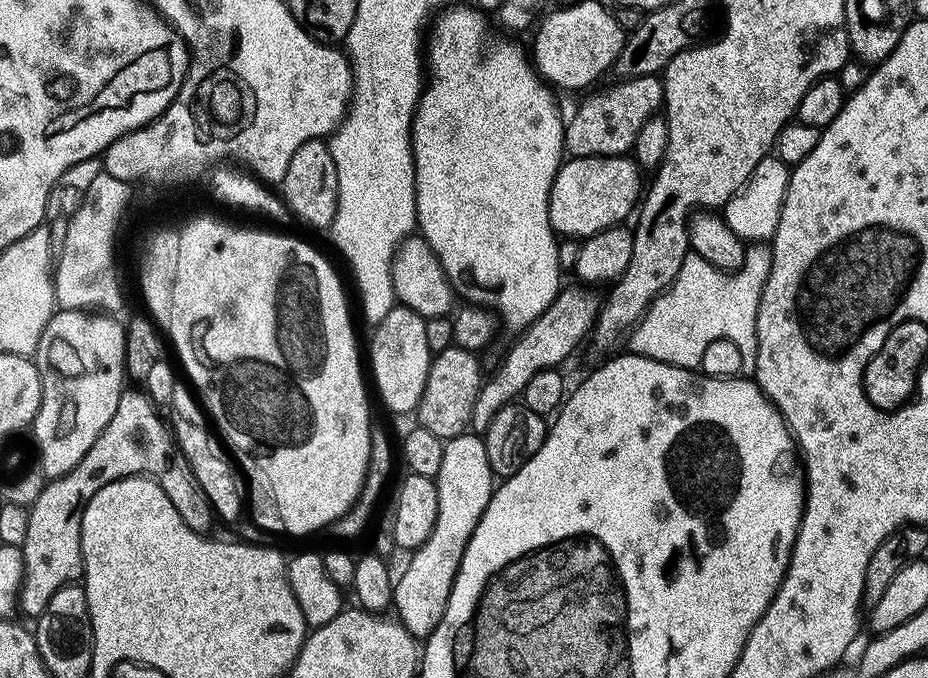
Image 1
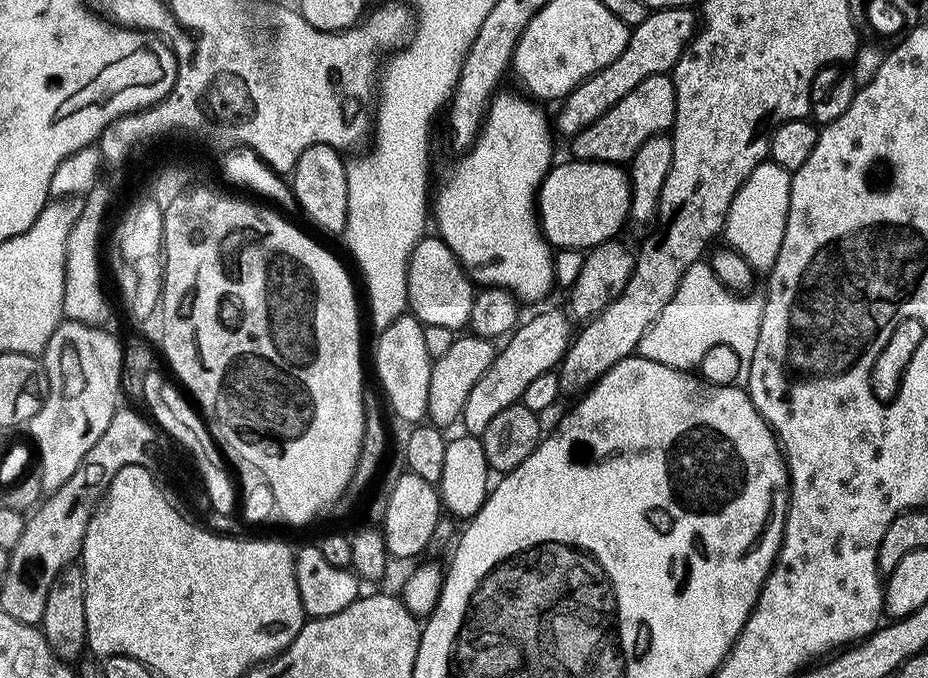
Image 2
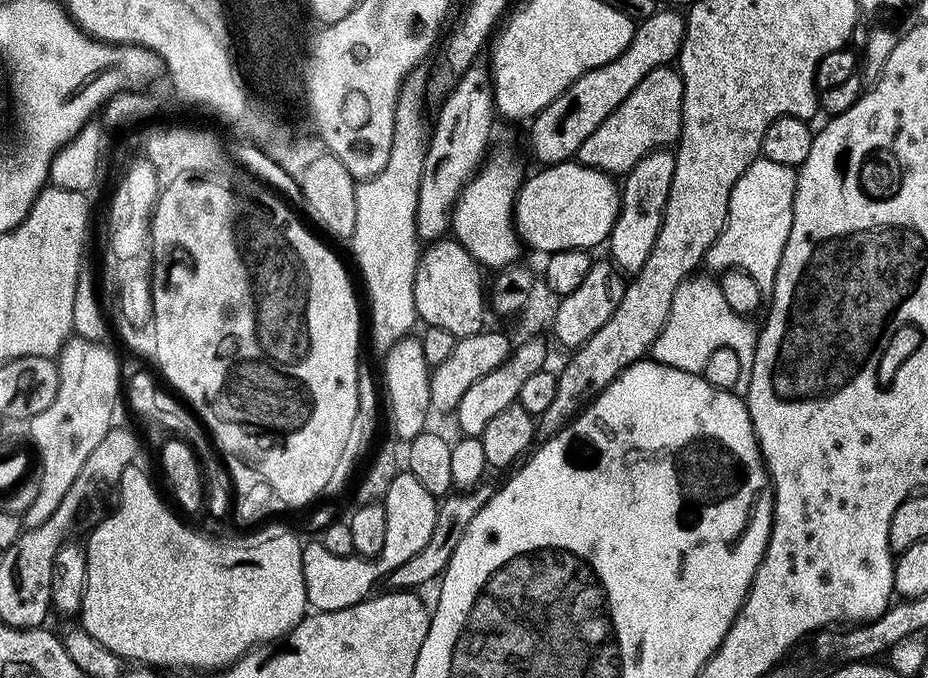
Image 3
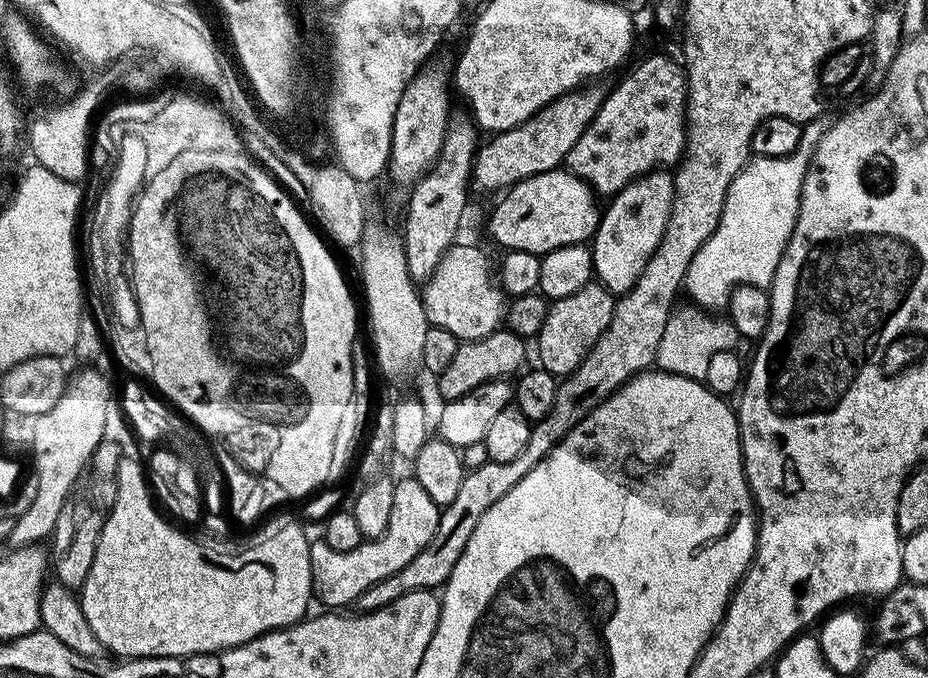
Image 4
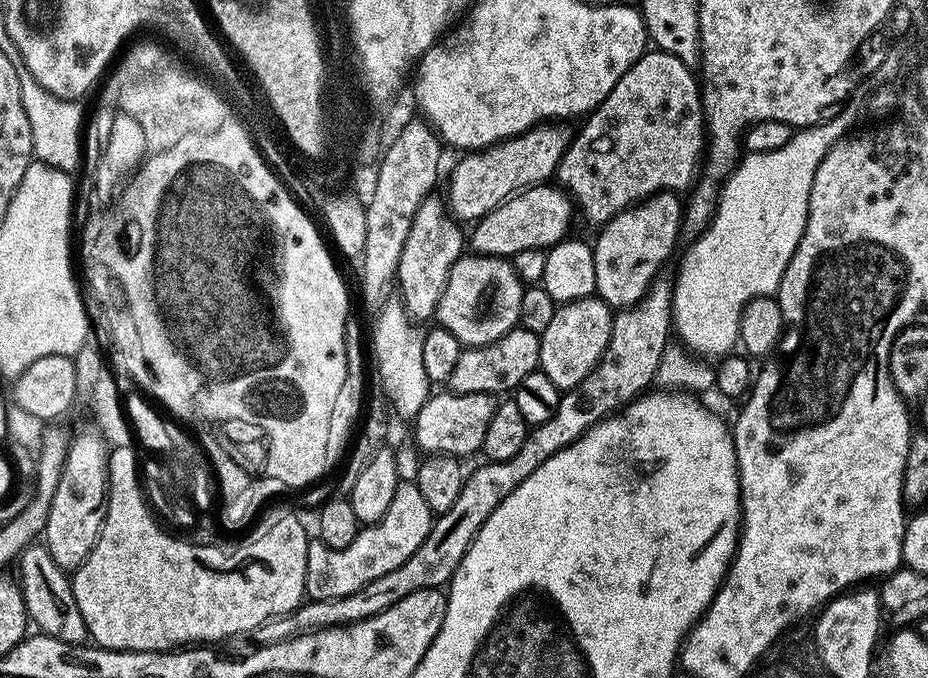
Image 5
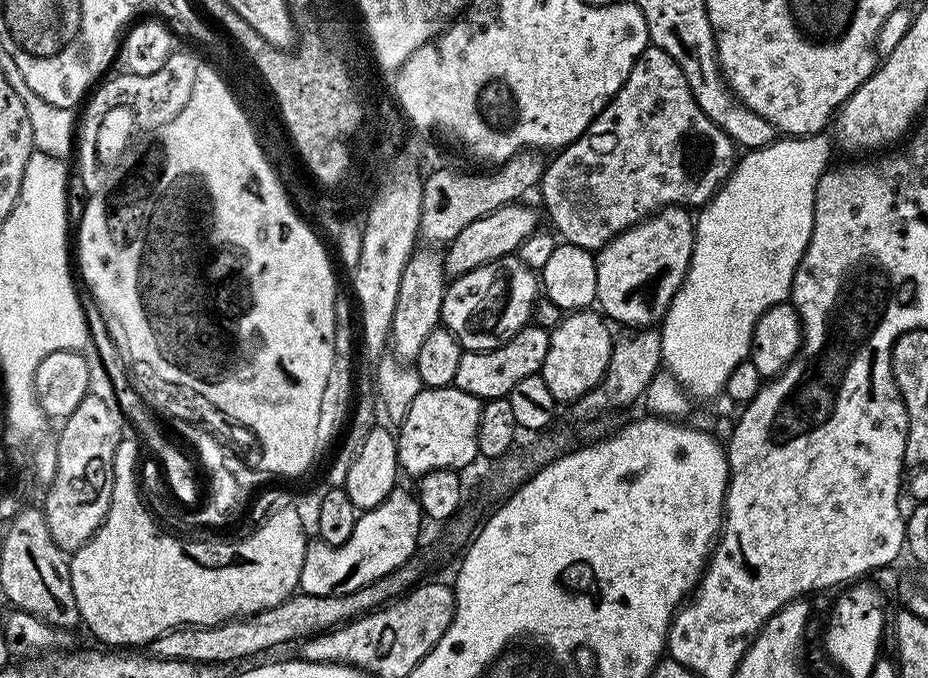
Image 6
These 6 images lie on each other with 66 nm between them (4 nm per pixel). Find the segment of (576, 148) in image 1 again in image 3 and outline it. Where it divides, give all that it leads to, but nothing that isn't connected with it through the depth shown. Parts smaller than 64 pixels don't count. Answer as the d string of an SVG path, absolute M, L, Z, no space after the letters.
M675 67L650 70L630 94L619 104L612 113L582 142L577 150L575 159L581 164L596 168L599 172L609 174L627 174L632 167L648 152L655 148L668 148L680 139L682 130L682 96L684 83Z

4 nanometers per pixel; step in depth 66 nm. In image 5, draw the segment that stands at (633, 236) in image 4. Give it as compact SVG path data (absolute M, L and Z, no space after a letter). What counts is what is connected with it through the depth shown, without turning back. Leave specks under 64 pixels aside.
M656 192L630 208L623 208L609 224L597 231L600 233L592 244L595 295L613 310L638 303L675 254L676 243L682 240L683 222L684 204L674 192Z

